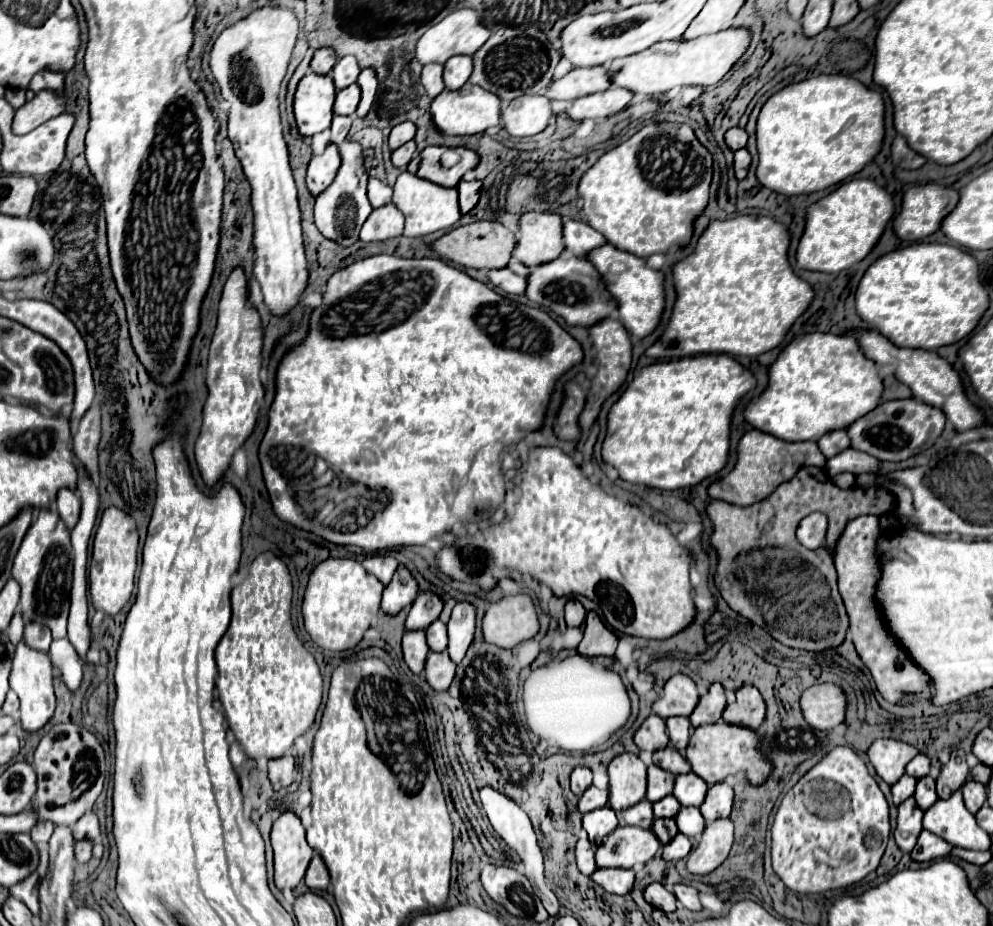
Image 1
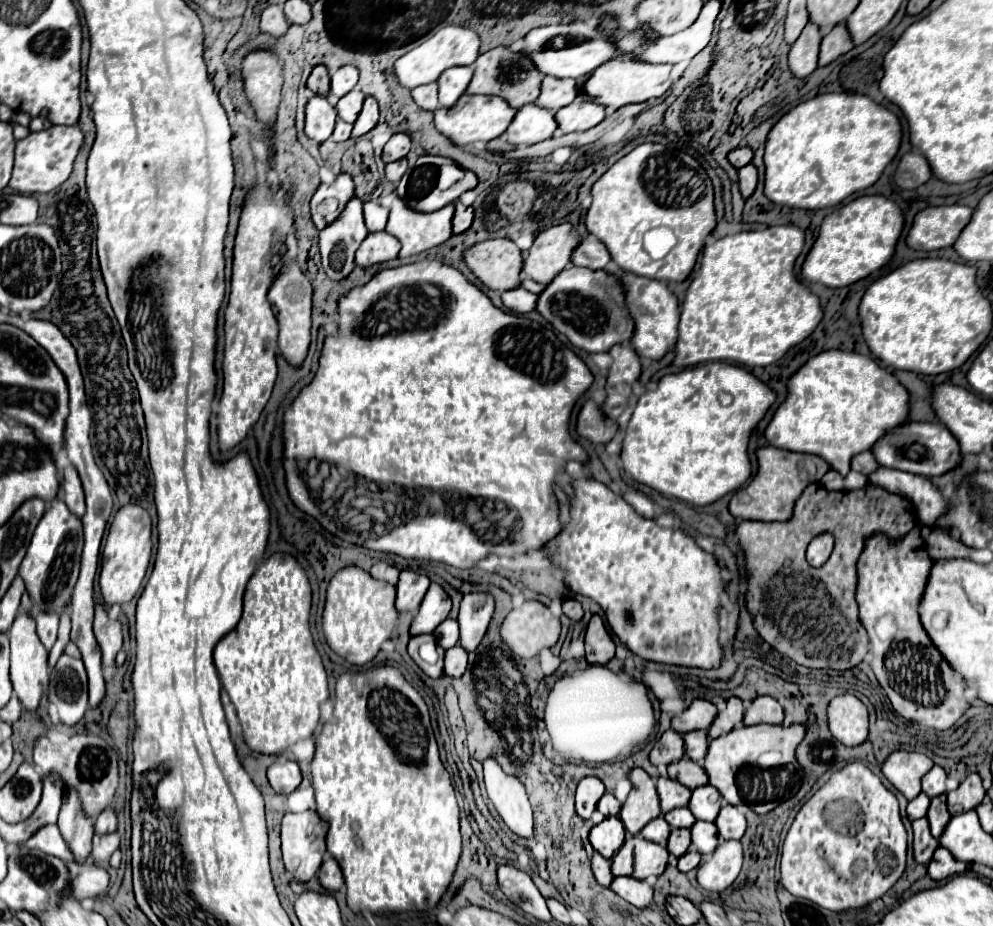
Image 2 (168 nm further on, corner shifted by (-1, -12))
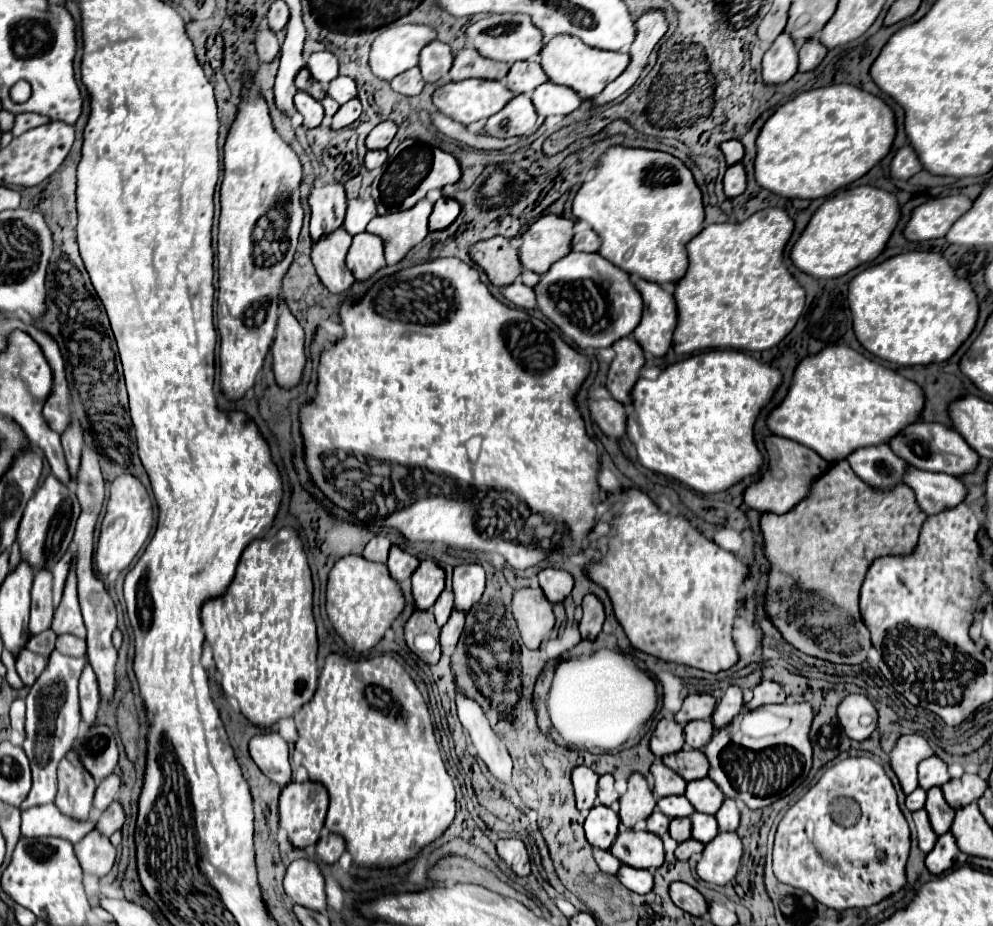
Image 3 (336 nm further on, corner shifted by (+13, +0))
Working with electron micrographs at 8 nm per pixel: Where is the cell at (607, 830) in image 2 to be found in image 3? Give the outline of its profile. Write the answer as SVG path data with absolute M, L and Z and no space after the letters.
M604 805L592 807L584 825L590 845L598 849L610 849L610 845L616 839L618 823L620 823L620 817L610 807L604 807Z

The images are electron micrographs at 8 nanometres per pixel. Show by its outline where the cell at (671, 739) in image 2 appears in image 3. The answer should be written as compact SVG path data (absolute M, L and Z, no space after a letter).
M662 719L650 739L650 749L656 757L670 755L684 747L684 727L676 721Z

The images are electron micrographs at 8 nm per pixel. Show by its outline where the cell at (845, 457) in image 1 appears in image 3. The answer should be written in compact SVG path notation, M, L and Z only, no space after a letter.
M912 467L908 469L904 481L916 491L918 505L928 515L954 509L954 505L960 505L968 495L968 489L962 479L946 473L930 473Z

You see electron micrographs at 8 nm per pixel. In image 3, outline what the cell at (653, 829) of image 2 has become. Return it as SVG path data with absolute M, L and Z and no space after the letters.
M654 811L654 813L648 817L646 825L648 825L648 831L650 831L650 833L656 833L658 837L662 837L662 835L666 835L666 833L668 833L670 819L668 819L668 817L664 817L664 813Z

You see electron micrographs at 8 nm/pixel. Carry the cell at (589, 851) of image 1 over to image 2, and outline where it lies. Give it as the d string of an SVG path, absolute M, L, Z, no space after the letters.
M600 853L592 855L592 873L602 887L608 887L610 881L614 879L614 875L610 873L610 861L604 859Z

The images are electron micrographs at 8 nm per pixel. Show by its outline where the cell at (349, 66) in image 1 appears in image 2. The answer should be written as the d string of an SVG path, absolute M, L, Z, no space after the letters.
M352 65L340 67L332 75L332 83L330 83L330 95L332 95L332 99L340 99L346 93L350 93L356 83L358 83L358 69L352 67Z

